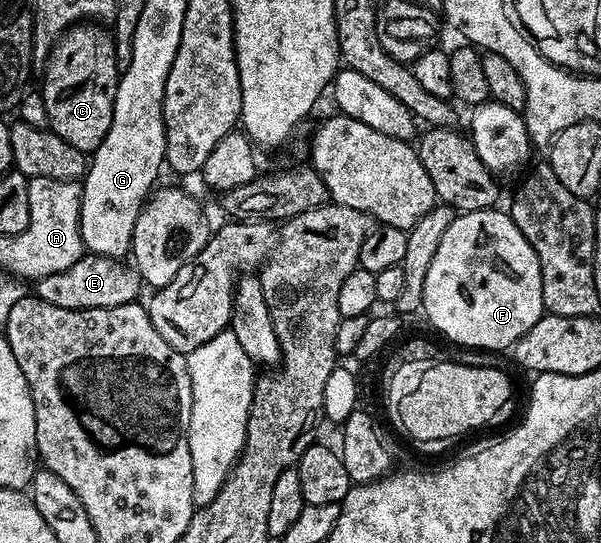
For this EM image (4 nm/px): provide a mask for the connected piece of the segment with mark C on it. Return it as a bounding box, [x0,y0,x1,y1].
[40,22,120,154]

